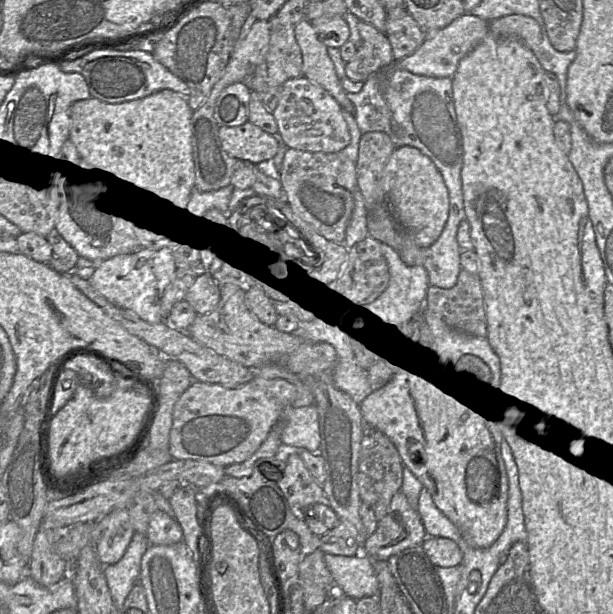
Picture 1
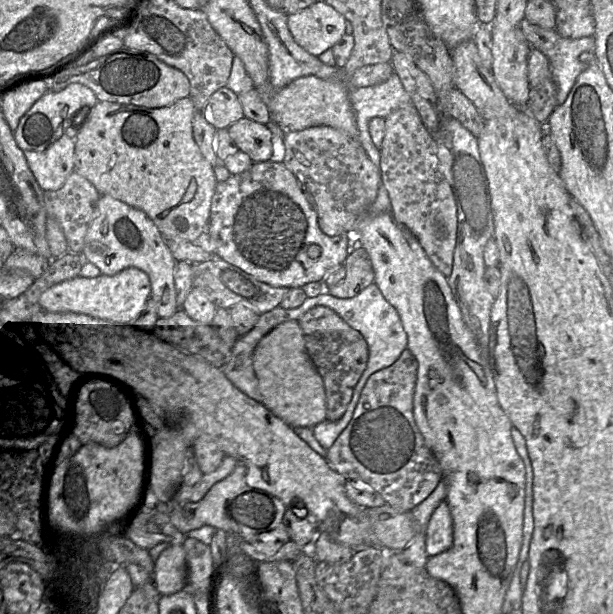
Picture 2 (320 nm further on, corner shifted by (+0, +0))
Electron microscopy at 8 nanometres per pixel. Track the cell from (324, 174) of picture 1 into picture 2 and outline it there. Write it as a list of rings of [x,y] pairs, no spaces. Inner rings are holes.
[[[314,126],[301,131],[286,131],[283,145],[282,162],[295,174],[310,197],[317,211],[320,229],[331,237],[358,231],[359,223],[369,215],[381,185],[380,169],[370,160],[359,140],[329,126]]]

